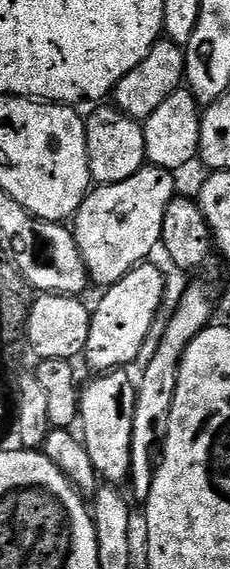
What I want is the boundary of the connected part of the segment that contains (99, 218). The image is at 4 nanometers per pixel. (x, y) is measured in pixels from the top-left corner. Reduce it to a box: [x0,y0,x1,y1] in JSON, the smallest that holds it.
[73,165,176,289]

